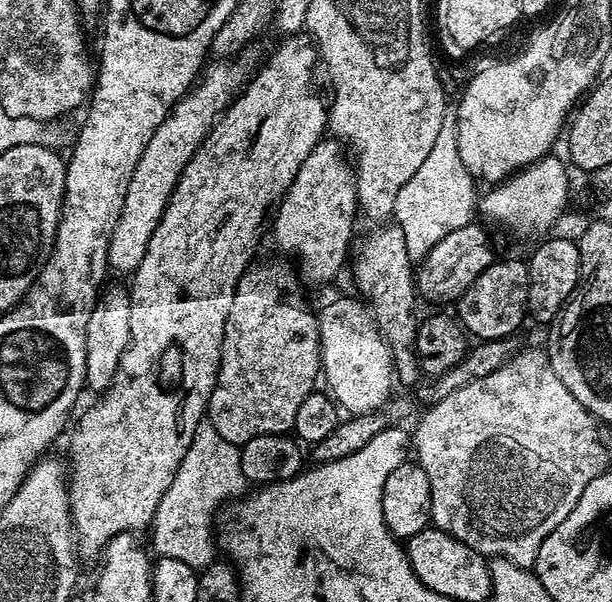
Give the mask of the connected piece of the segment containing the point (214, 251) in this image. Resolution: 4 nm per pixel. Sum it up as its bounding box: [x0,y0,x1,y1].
[67,36,326,559]

